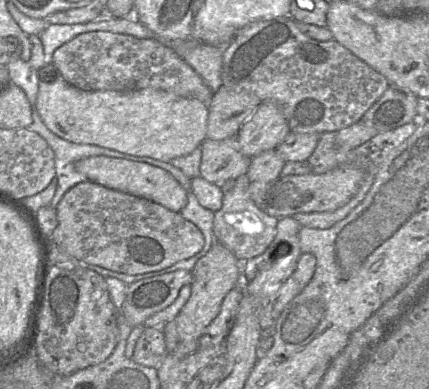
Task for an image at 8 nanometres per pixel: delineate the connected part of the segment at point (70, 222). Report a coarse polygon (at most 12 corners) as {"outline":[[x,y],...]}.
{"outline":[[90,180],[56,207],[53,242],[118,273],[198,253],[179,212]]}

